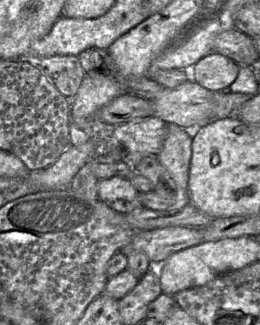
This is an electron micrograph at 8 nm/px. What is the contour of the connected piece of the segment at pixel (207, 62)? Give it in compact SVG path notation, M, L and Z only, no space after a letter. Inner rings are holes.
M212 51L190 69L191 78L211 91L228 90L239 72L239 65L229 57Z

